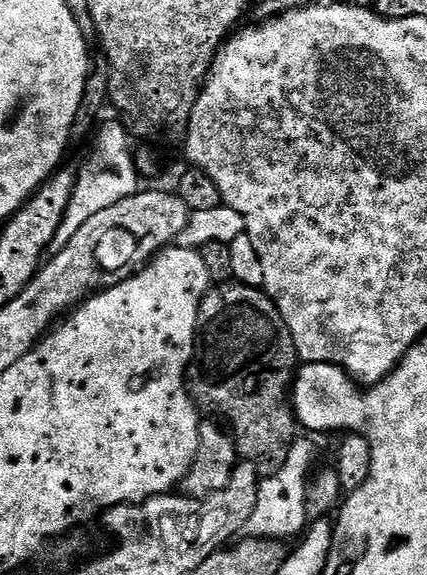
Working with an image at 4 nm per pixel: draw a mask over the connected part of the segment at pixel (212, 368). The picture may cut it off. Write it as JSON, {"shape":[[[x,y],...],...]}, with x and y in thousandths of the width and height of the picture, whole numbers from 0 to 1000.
{"shape":[[[548,490],[496,499],[466,534],[452,633],[452,654],[466,661],[438,661],[438,678],[450,696],[478,718],[506,717],[541,736],[536,757],[550,769],[553,788],[581,809],[595,810],[609,830],[651,828],[693,770],[696,732],[674,703],[677,683],[691,666],[696,621],[677,574],[663,565],[653,541],[623,508]]]}

